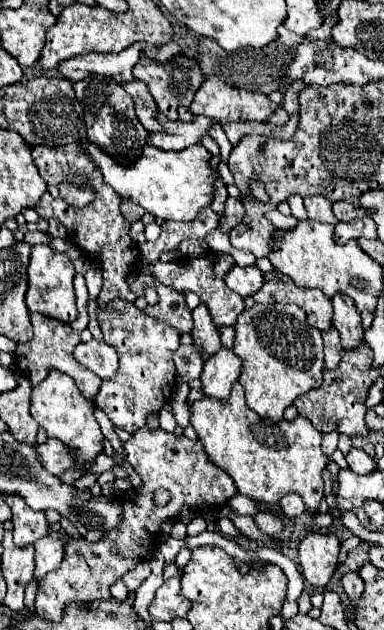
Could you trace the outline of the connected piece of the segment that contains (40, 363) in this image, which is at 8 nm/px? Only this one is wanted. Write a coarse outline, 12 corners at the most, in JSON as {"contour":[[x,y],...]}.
{"contour":[[30,314],[34,338],[16,346],[16,368],[36,386],[46,368],[74,378],[94,398],[100,378],[78,366],[80,334]]}

